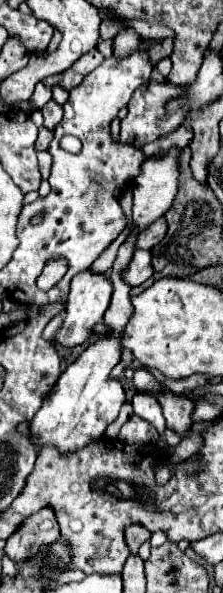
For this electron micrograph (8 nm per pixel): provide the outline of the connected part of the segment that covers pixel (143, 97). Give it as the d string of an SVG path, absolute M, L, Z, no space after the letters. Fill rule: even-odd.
M150 80L150 82L146 82L146 84L142 84L142 86L134 92L132 100L128 102L128 114L126 114L126 118L123 118L120 122L120 142L140 149L142 148L142 144L152 142L152 140L159 139L175 131L185 118L186 112L188 112L188 108L180 108L180 110L172 114L166 112L166 102L170 98L176 98L176 96L180 96L180 88L174 84L170 84L170 82L166 82L166 84L156 84L154 80Z

